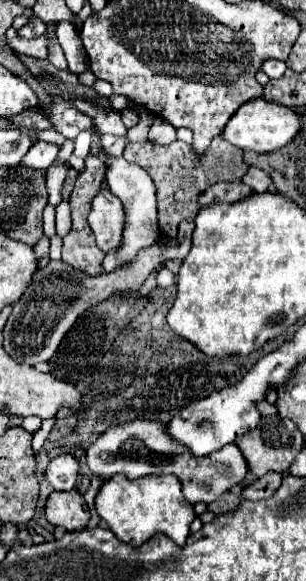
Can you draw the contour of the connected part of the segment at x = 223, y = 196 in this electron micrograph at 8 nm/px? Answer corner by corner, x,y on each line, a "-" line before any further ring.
216,183
210,185
198,199
200,209
208,207
210,203
236,203
244,197
250,197
254,191
244,183

